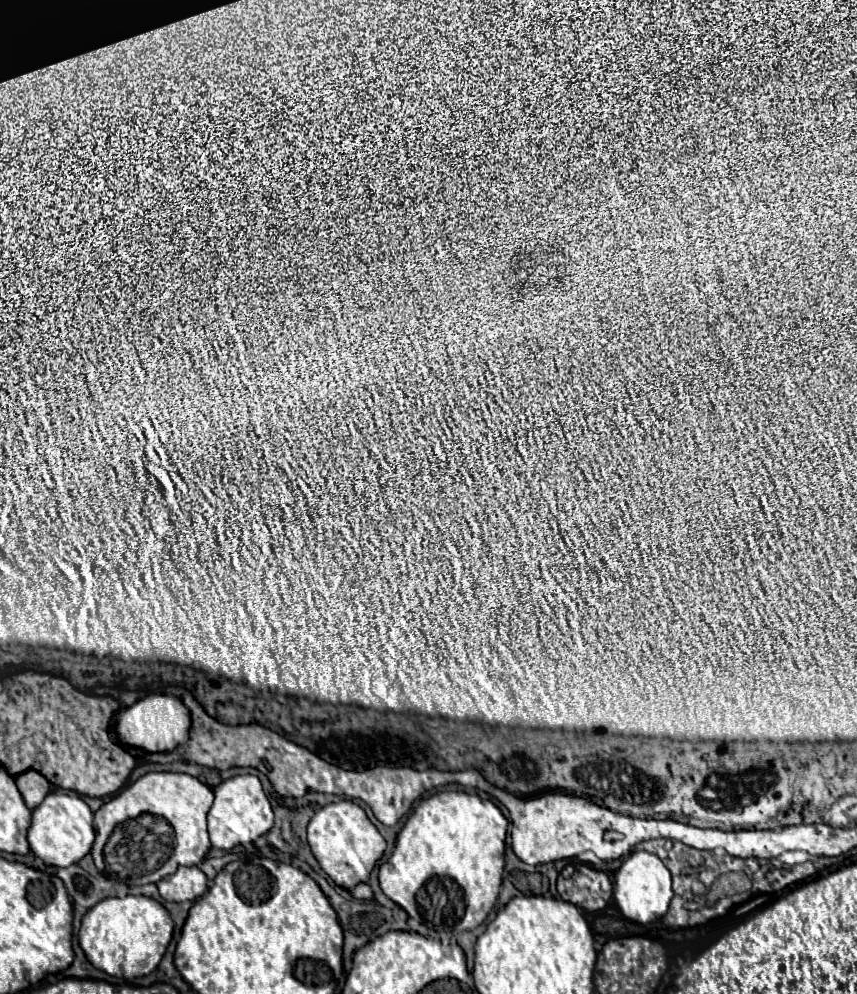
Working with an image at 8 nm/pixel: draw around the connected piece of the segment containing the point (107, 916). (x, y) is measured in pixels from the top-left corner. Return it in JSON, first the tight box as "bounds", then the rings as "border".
{"bounds":[80,896,174,978],"border":[[[146,896],[106,898],[86,912],[80,928],[80,946],[94,968],[118,978],[138,978],[156,970],[170,940],[174,922],[168,910]]]}

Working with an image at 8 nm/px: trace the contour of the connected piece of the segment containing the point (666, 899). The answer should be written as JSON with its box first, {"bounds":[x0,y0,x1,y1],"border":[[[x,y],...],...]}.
{"bounds":[614,852,672,924],"border":[[[632,852],[620,866],[614,878],[614,900],[620,912],[638,924],[648,924],[656,918],[662,918],[672,900],[672,880],[668,868],[656,854],[650,852]]]}

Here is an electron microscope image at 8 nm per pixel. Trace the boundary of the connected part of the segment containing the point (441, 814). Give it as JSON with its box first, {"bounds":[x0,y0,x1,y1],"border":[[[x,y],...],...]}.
{"bounds":[380,791,508,934],"border":[[[443,791],[438,794],[432,794],[432,796],[424,798],[416,808],[414,812],[408,816],[404,828],[400,830],[398,834],[398,840],[396,840],[396,848],[390,856],[388,862],[384,862],[380,866],[380,888],[382,892],[392,900],[396,902],[398,906],[402,906],[410,918],[426,924],[428,928],[436,930],[436,932],[448,932],[448,934],[458,934],[458,932],[464,932],[464,930],[474,930],[478,928],[486,916],[490,914],[490,910],[494,908],[496,904],[496,898],[498,898],[498,892],[502,884],[502,872],[504,872],[504,840],[506,840],[506,830],[508,830],[508,820],[504,818],[504,814],[500,812],[498,806],[494,806],[490,800],[480,800],[478,795],[468,794],[463,791]]]}

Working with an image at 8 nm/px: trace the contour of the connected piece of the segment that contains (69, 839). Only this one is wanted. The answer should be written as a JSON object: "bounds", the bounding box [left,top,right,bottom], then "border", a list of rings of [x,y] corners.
{"bounds":[28,790,94,866],"border":[[[62,790],[51,791],[46,800],[32,810],[32,826],[28,830],[28,842],[32,852],[50,866],[72,866],[82,860],[94,844],[94,826],[92,826],[90,806],[76,796],[76,793]]]}

